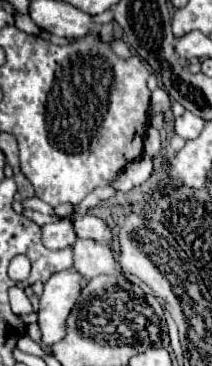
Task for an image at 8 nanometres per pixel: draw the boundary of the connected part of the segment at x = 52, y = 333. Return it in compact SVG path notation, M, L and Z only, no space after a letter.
M65 269L49 277L49 281L45 283L45 291L39 299L39 327L43 333L43 345L49 347L65 337L65 319L75 307L81 289L83 277L73 269Z

